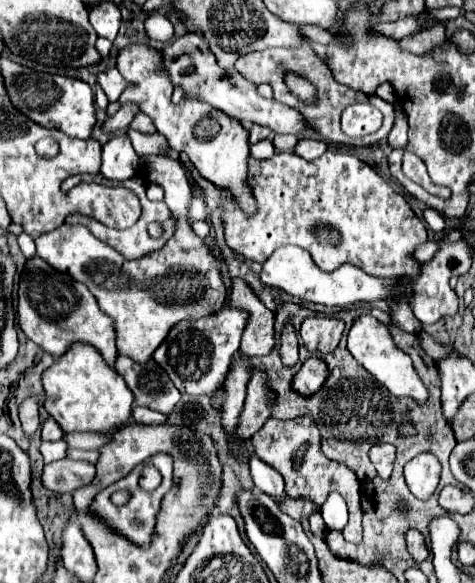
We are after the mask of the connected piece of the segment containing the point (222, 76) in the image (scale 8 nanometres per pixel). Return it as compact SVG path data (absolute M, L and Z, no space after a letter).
M189 32L181 38L175 38L169 46L163 48L165 68L169 70L173 84L181 84L187 96L197 96L203 102L209 102L211 106L223 110L227 116L239 120L241 124L259 124L267 126L273 134L299 134L309 128L307 120L299 110L285 106L277 100L261 98L255 92L255 84L245 80L237 70L223 70L217 66L215 56L211 54L207 40L195 32Z

